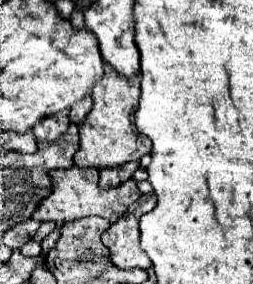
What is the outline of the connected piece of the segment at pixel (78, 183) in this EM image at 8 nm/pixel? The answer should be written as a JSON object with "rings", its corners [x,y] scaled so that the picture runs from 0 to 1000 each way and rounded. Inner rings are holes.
{"rings":[[[281,588],[257,602],[202,602],[209,680],[194,687],[194,701],[178,701],[154,722],[130,771],[162,778],[162,785],[170,778],[265,785],[265,778],[304,778],[304,771],[352,764],[352,757],[391,757],[391,764],[455,785],[494,750],[494,736],[557,694],[557,673],[542,665],[542,644],[526,630],[510,630],[502,644],[486,644],[478,658],[455,658],[439,673],[399,673],[383,651],[383,609],[391,602],[375,602],[375,595],[312,595],[312,588]]]}

